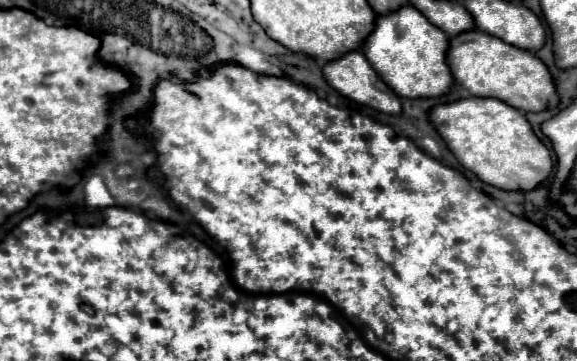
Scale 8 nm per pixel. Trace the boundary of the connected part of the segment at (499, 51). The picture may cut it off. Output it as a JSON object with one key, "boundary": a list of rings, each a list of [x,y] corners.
{"boundary":[[[479,29],[463,31],[449,39],[447,65],[455,83],[475,97],[495,97],[521,111],[545,111],[559,105],[553,79],[541,59]]]}

